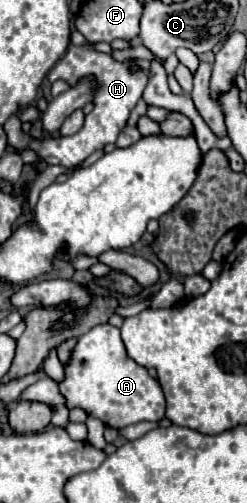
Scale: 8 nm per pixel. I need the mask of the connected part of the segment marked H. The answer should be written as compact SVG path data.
M91 44L85 46L69 46L65 56L53 66L49 72L49 80L65 80L69 86L75 86L81 78L95 78L95 90L93 90L93 110L85 116L83 128L73 136L49 136L45 140L31 140L31 148L39 156L47 160L47 164L59 164L65 168L73 168L81 164L89 154L95 150L101 150L105 144L111 144L117 140L119 132L125 128L131 110L141 100L145 84L149 82L149 76L145 72L133 72L127 62L119 62L109 54L97 52L91 48Z

